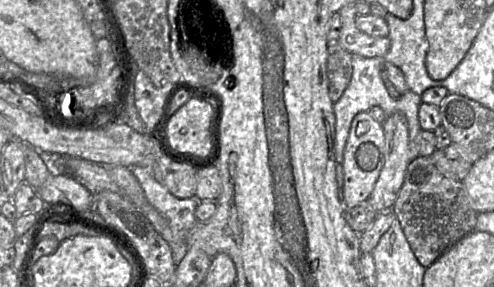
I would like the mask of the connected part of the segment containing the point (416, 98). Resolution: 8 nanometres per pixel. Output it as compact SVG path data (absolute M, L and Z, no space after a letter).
M352 55L352 76L350 81L345 88L340 99L333 103L333 112L335 115L335 135L334 135L334 156L336 161L336 182L337 182L337 192L340 200L343 200L343 154L348 138L350 126L355 115L360 112L367 112L370 108L374 106L380 107L386 117L390 116L395 112L402 112L408 123L408 149L409 158L420 156L419 149L416 144L416 138L419 134L421 128L418 121L418 110L420 107L421 98L418 94L411 91L407 91L401 94L398 98L391 98L384 86L383 80L381 78L381 72L383 70L383 59L382 58L366 58L359 55Z

